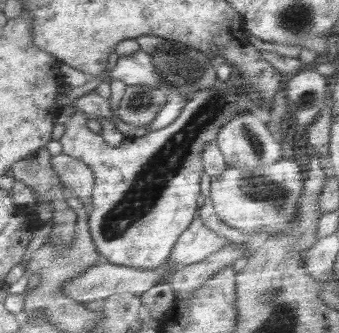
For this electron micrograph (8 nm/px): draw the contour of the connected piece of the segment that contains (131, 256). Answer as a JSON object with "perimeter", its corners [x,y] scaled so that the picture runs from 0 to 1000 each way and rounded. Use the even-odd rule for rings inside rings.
{"perimeter":[[[649,240],[566,285],[540,321],[534,342],[481,387],[442,393],[413,414],[372,420],[354,441],[330,441],[313,426],[304,399],[265,390],[265,348],[230,330],[218,351],[195,363],[195,402],[180,414],[186,456],[257,486],[286,535],[274,589],[277,637],[268,643],[268,703],[304,766],[307,784],[395,799],[419,808],[466,808],[501,766],[507,739],[519,736],[537,697],[572,655],[578,589],[590,583],[590,529],[605,523],[602,456],[608,438],[634,420],[655,378],[714,336],[752,336],[767,297],[743,267],[696,261],[649,270]]]}

